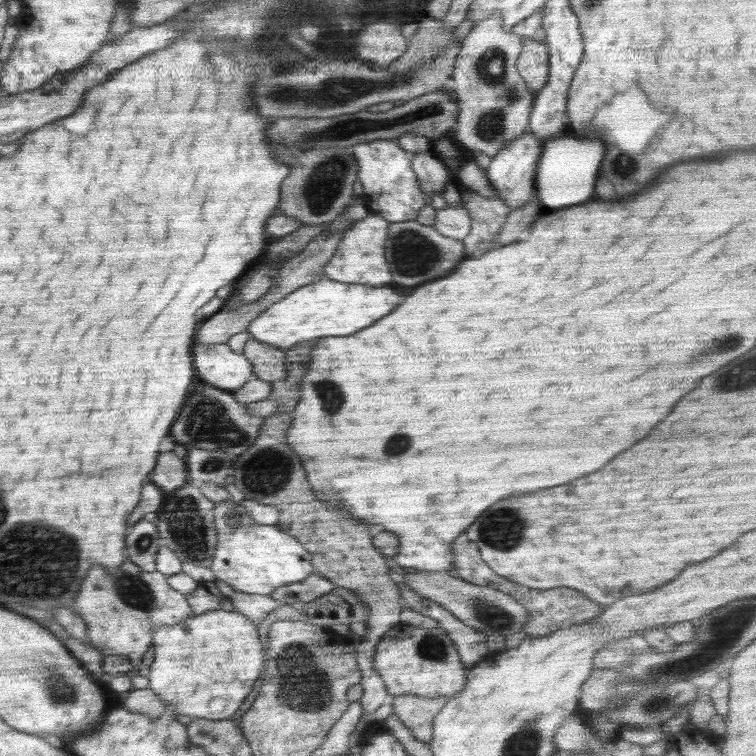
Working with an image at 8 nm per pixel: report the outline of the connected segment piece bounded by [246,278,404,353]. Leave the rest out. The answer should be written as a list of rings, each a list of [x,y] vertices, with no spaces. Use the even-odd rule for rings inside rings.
[[[322,278],[270,303],[270,306],[250,321],[246,332],[249,338],[254,338],[256,342],[286,353],[298,343],[316,341],[324,337],[348,336],[372,326],[398,307],[403,298],[402,292],[394,292],[386,286],[368,287]]]

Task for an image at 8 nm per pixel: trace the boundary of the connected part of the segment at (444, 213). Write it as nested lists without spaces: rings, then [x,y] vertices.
[[[462,201],[458,206],[448,205],[443,210],[437,210],[434,228],[442,235],[464,240],[471,230],[471,219]]]

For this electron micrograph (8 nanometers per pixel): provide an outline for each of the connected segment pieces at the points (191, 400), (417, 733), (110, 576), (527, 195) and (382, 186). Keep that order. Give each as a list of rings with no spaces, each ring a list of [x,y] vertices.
[[[205,381],[194,383],[185,400],[186,408],[182,406],[180,416],[171,428],[170,438],[185,446],[186,450],[196,447],[204,450],[218,449],[229,456],[242,455],[250,444],[254,444],[265,422],[263,417],[250,416],[246,406],[234,399],[232,392],[216,388]]]
[[[411,695],[398,696],[393,698],[393,713],[410,730],[414,740],[430,743],[434,718],[447,702],[445,697],[422,699]]]
[[[130,559],[116,570],[106,572],[104,566],[94,564],[82,580],[80,592],[71,608],[83,618],[88,643],[99,648],[103,656],[125,655],[134,668],[138,668],[143,655],[153,642],[152,633],[162,626],[175,626],[194,614],[186,595],[172,588],[166,575],[158,571],[145,571]]]
[[[526,132],[512,140],[512,143],[490,162],[487,169],[488,180],[496,190],[497,197],[505,202],[510,211],[524,207],[535,192],[535,171],[541,156],[542,142],[538,136]]]
[[[372,140],[353,147],[359,170],[358,181],[364,187],[365,206],[371,214],[382,215],[388,223],[412,221],[426,206],[424,192],[412,171],[413,155],[400,149],[397,140]]]

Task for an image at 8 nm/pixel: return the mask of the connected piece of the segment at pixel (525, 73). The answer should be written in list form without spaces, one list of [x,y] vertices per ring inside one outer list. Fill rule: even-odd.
[[[523,39],[516,65],[520,76],[530,86],[530,90],[540,91],[549,77],[548,46],[536,40]]]

